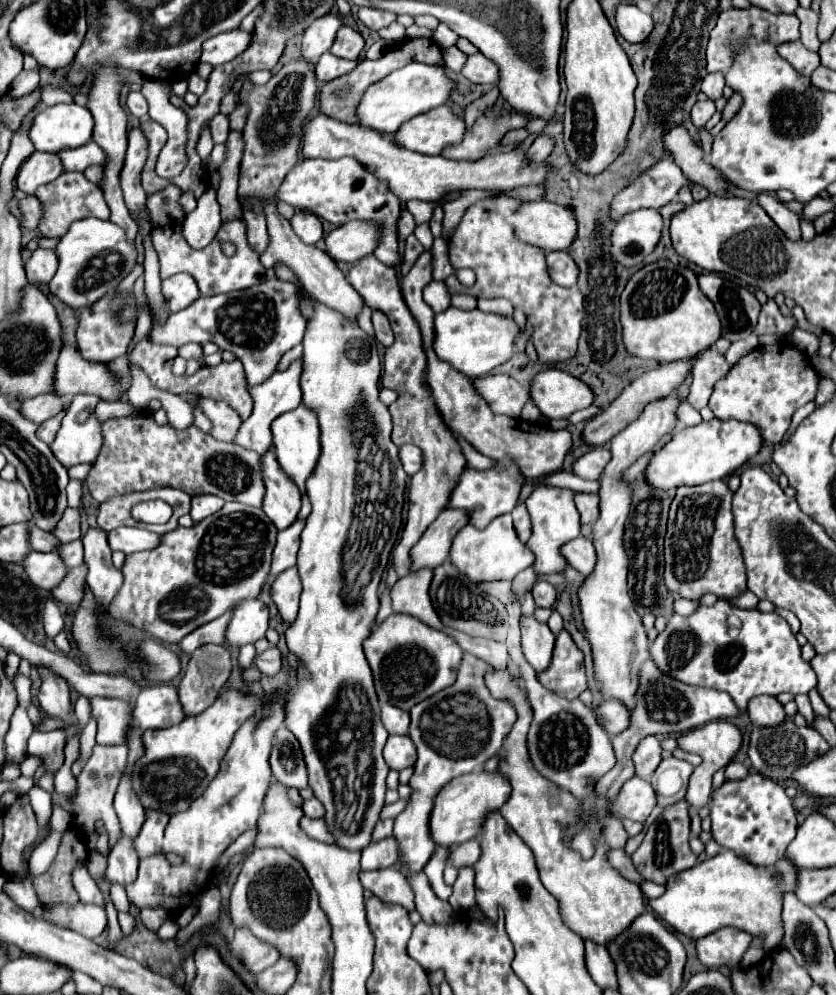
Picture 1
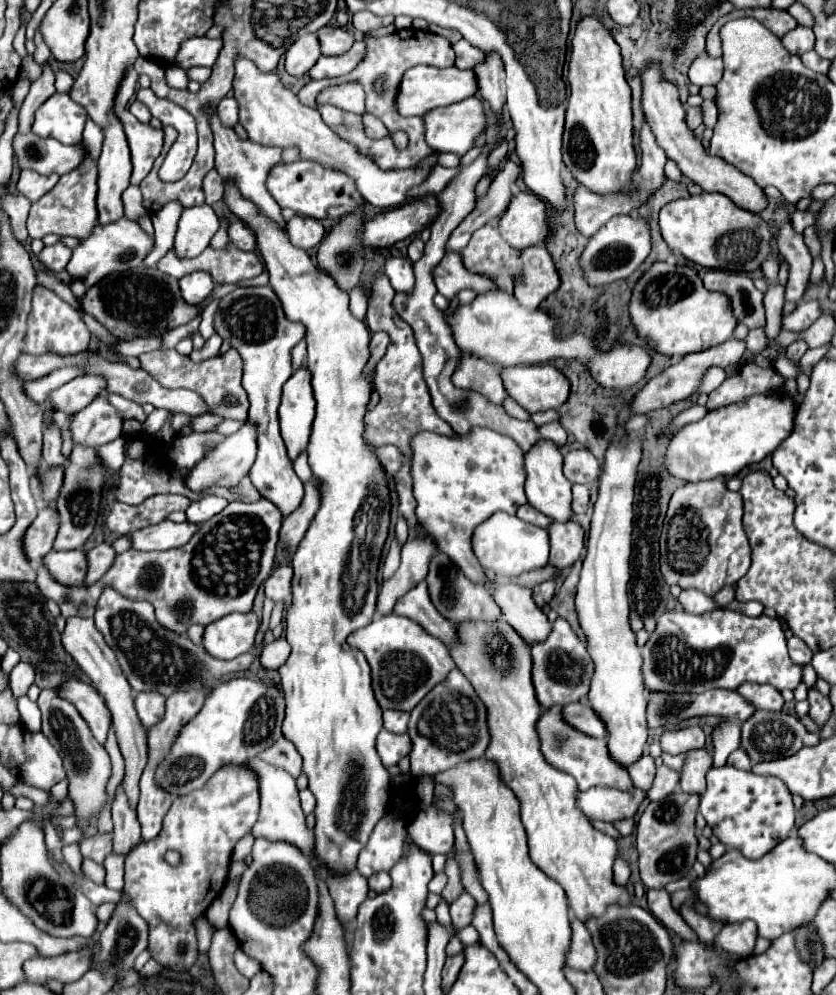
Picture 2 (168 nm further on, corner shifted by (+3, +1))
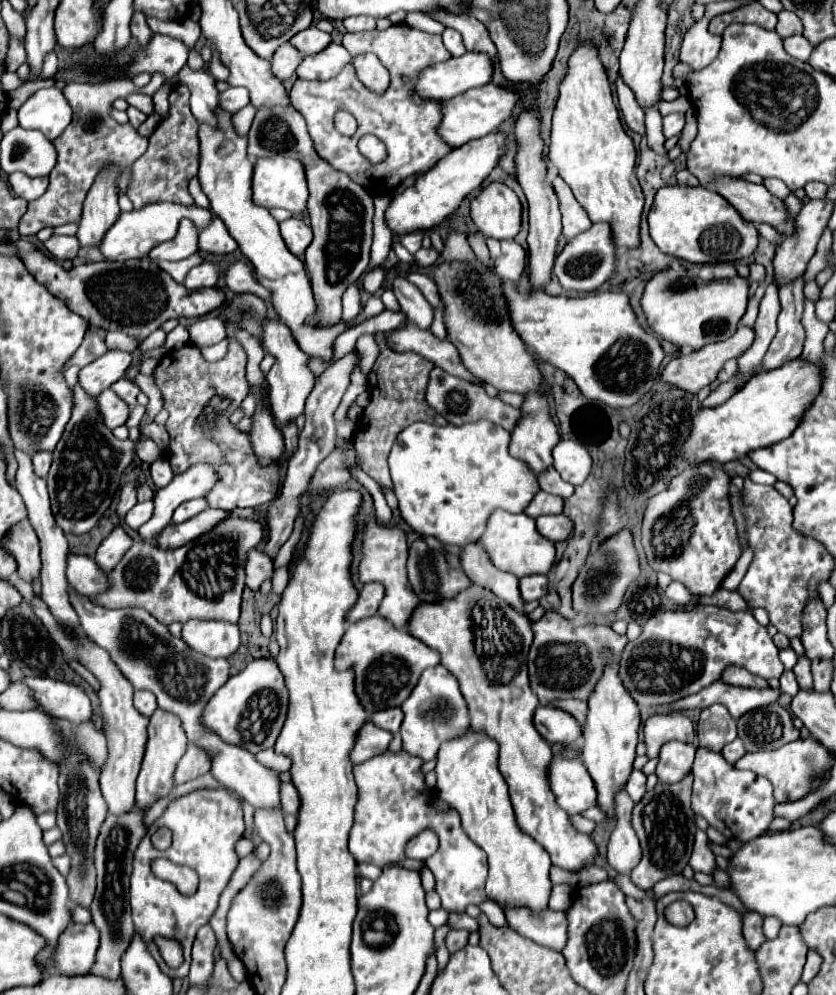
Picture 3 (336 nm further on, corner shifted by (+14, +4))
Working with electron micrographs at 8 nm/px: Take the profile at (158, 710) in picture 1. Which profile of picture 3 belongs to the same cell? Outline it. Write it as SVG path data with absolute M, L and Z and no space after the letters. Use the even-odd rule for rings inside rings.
M136 691L134 693L134 707L142 713L142 715L146 715L146 717L150 717L154 711L156 711L156 699L154 699L154 693L150 693L150 691Z

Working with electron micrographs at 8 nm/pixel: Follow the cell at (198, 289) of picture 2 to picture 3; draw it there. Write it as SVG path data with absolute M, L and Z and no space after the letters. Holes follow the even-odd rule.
M202 261L194 269L190 269L184 285L190 289L200 289L200 287L216 287L218 279L222 277L220 263L218 261Z

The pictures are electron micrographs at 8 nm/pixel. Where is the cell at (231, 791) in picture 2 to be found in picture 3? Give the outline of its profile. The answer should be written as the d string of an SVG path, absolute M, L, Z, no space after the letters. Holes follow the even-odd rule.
M202 789L174 799L164 811L164 815L150 825L148 835L142 839L142 843L134 853L134 871L130 877L130 905L132 905L134 927L148 943L148 949L156 959L156 963L172 979L188 975L192 941L196 937L196 931L210 921L210 915L214 915L218 907L218 899L226 889L230 875L238 867L240 859L234 847L240 841L242 833L244 833L244 819L242 819L240 801L234 799L226 789ZM158 827L168 827L172 831L172 847L166 851L158 851L150 843L150 835ZM156 857L164 857L176 865L192 867L200 877L198 891L194 895L182 895L170 881L162 881L154 877L150 869L150 861ZM154 937L176 939L182 945L184 963L178 969L172 969L164 963L158 945L154 943Z

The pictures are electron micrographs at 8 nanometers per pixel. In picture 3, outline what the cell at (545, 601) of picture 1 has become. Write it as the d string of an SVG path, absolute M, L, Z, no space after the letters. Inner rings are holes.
M528 575L520 579L520 595L524 601L534 601L544 597L548 591L548 577L546 575Z

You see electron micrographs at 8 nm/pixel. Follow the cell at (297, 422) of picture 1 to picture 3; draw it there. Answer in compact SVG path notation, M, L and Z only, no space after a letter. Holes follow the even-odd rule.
M266 319L266 323L262 325L262 341L260 341L262 349L270 355L274 355L274 365L266 375L266 381L270 385L270 403L272 403L272 411L276 415L278 421L286 423L290 419L296 419L300 413L304 413L304 403L314 387L314 375L312 371L306 367L306 353L298 347L298 343L294 341L292 331L278 319Z

